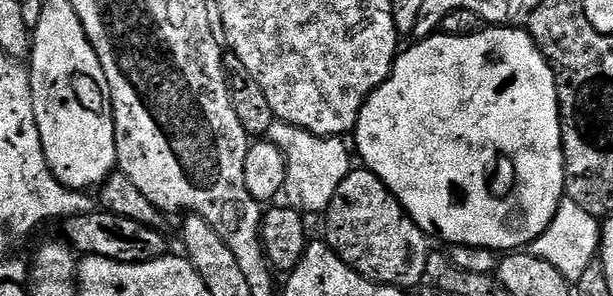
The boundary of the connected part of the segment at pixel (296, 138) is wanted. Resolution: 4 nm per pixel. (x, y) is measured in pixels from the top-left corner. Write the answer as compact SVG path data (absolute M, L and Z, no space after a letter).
M294 128L286 134L286 180L300 201L314 210L325 211L336 196L336 188L350 175L350 150L338 136L319 136L311 131Z

